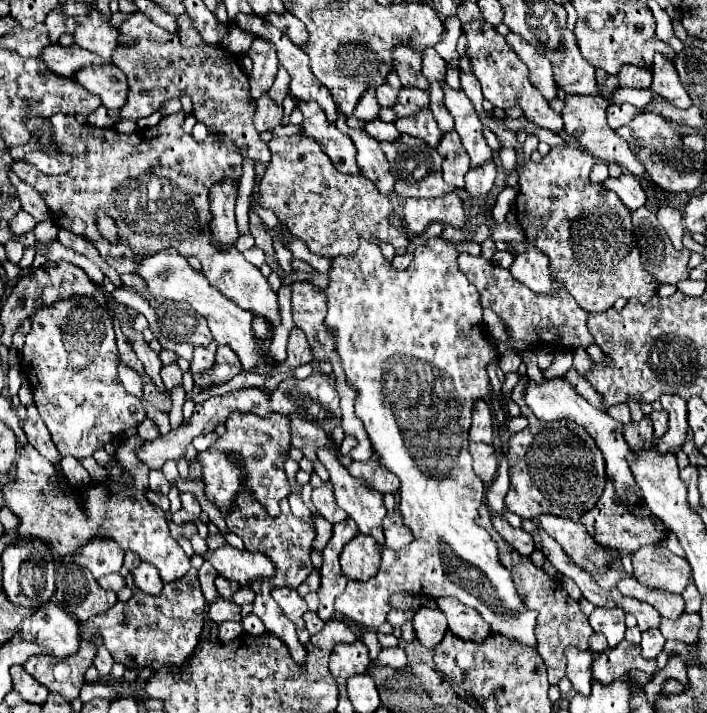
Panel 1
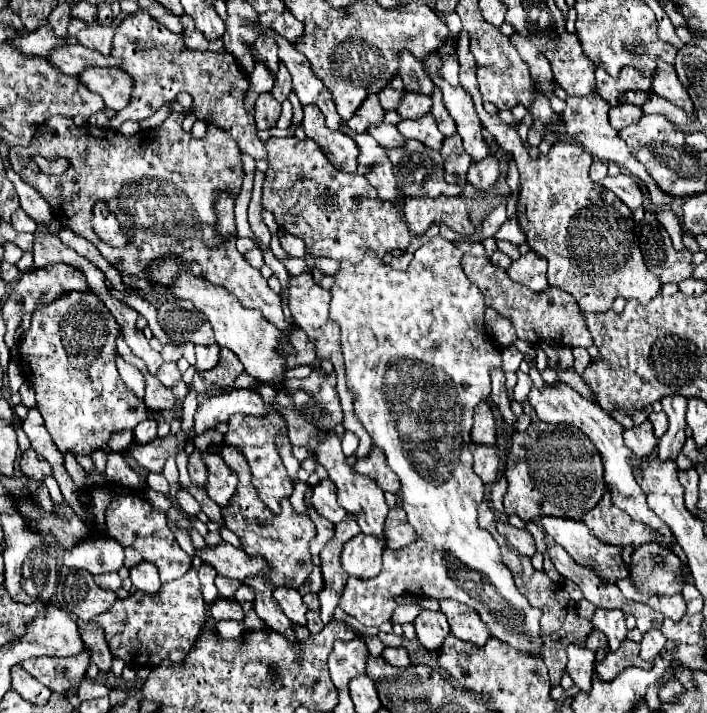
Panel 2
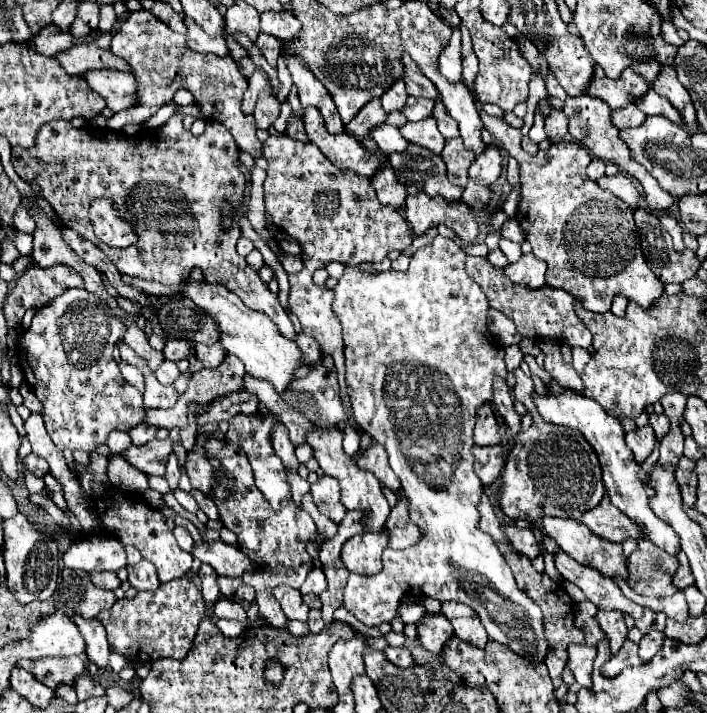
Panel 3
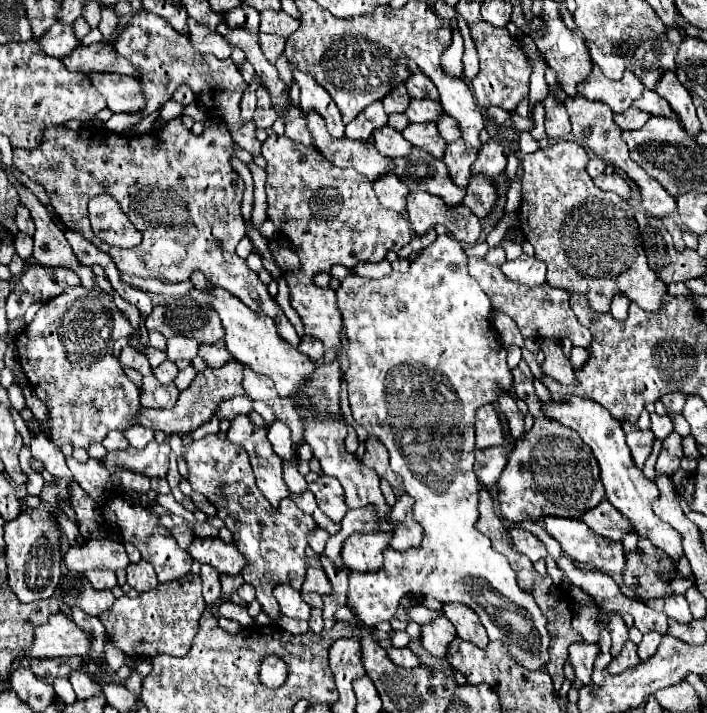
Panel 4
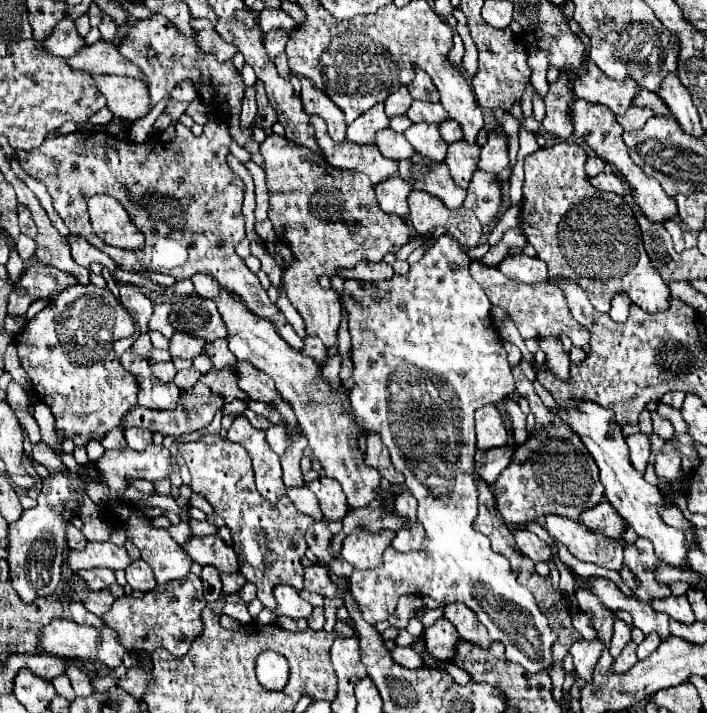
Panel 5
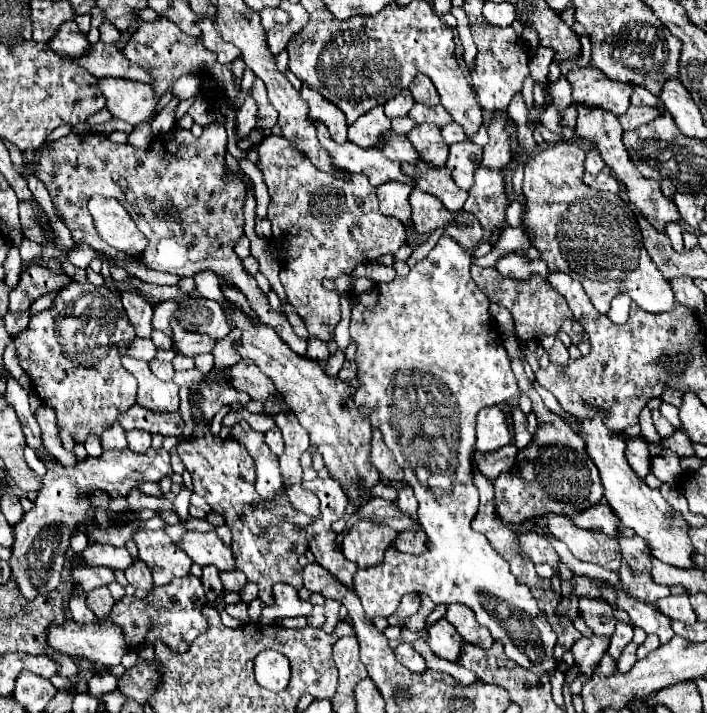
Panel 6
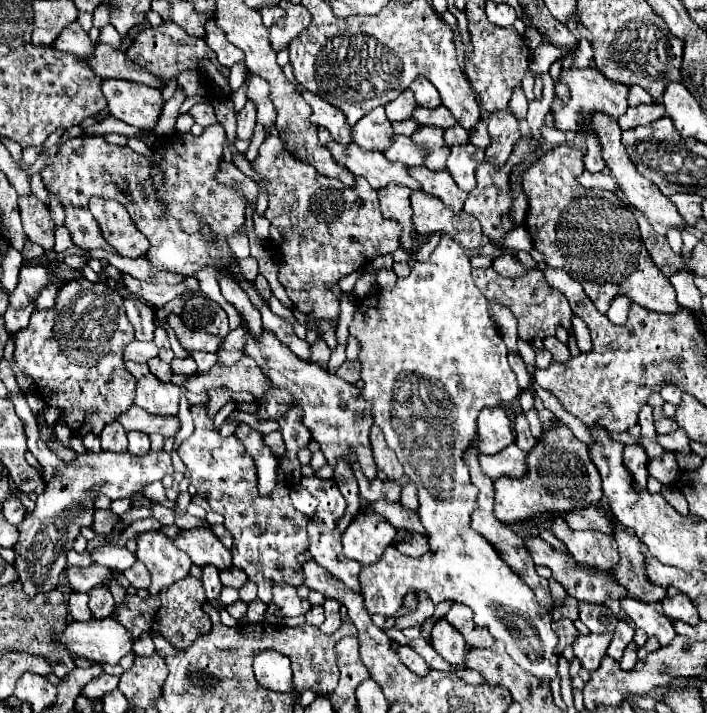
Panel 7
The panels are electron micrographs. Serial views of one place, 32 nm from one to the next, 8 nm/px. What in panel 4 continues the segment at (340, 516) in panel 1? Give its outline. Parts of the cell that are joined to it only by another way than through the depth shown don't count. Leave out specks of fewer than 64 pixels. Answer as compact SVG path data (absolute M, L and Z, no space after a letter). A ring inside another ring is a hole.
M320 476L316 482L308 484L308 490L316 496L322 512L336 523L342 521L348 511L348 506L344 502L344 492L338 480L330 476Z

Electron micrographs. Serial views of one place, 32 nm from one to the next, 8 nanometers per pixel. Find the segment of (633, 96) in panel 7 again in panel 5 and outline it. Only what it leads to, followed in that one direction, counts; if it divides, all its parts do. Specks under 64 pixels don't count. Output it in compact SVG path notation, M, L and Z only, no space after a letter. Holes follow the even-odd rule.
M642 88L638 92L638 96L634 96L632 104L640 106L640 108L650 108L656 114L666 114L666 104L662 104L662 100L654 92L646 92L646 88Z

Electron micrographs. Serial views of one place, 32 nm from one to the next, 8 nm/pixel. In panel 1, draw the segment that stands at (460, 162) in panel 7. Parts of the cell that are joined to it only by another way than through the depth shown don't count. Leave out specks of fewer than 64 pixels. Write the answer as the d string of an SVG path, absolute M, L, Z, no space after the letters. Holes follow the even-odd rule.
M456 132L444 134L442 144L438 146L438 154L442 154L442 170L444 180L448 184L454 184L458 188L464 188L464 176L470 170L470 158L466 156L466 150L462 148L460 136Z

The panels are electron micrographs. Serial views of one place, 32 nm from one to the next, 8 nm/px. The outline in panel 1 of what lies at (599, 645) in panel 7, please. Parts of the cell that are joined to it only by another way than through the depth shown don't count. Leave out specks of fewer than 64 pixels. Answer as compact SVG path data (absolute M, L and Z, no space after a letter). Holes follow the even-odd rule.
M568 646L566 648L566 658L568 658L566 676L570 678L574 690L588 696L590 686L592 686L590 666L594 662L594 654L590 650L578 650L576 646Z

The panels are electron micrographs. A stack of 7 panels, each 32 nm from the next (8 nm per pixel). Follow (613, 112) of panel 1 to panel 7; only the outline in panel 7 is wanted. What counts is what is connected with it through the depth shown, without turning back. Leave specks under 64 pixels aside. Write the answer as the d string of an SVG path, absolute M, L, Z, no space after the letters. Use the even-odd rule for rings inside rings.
M650 102L650 104L638 104L634 108L628 108L624 116L618 118L618 126L622 130L630 130L634 126L656 122L660 116L664 116L664 104L662 102Z

